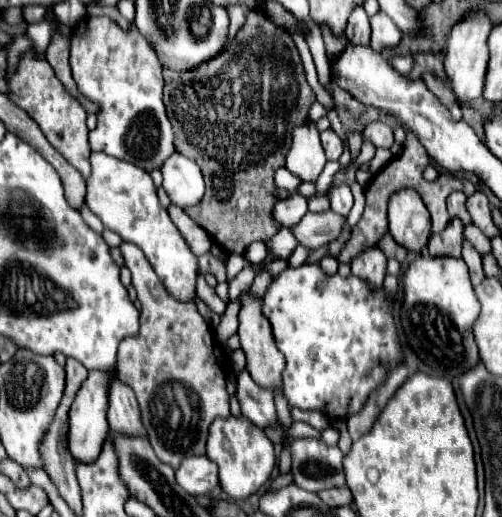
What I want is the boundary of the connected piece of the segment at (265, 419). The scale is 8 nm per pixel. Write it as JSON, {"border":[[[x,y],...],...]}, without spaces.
{"border":[[[247,371],[237,375],[237,397],[241,403],[241,413],[251,419],[257,427],[269,429],[277,423],[273,393],[265,387],[259,387]]]}

